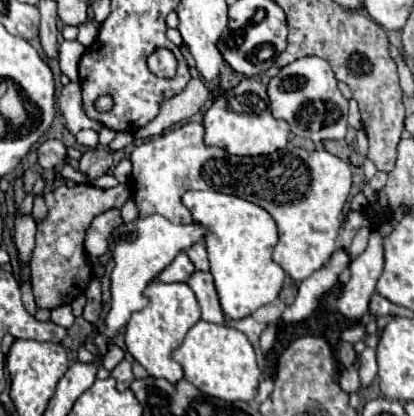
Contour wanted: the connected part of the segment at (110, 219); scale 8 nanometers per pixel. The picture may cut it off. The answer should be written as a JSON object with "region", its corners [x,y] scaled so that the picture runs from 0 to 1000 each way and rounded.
{"region":[[[263,505],[244,519],[234,519],[220,534],[220,548],[210,553],[205,572],[205,601],[225,615],[244,615],[261,603],[261,582],[268,558],[292,538],[292,514],[283,505]]]}

